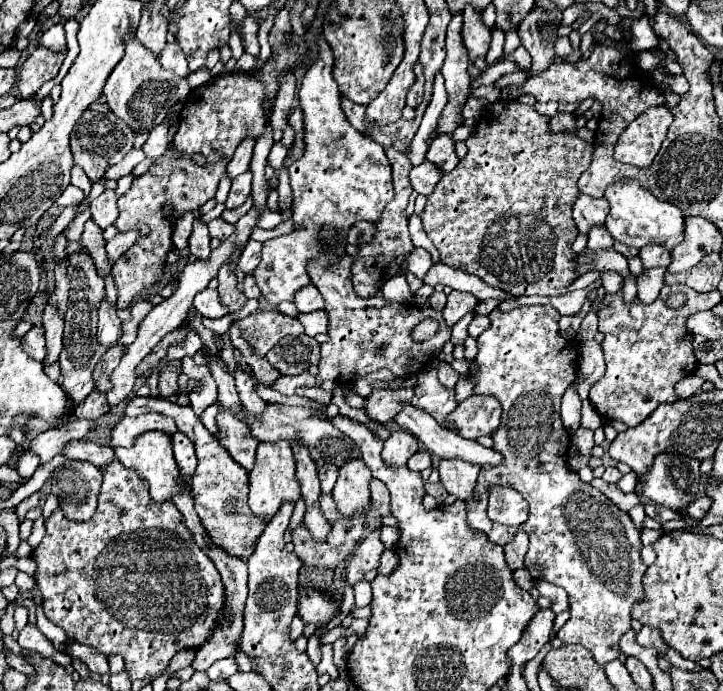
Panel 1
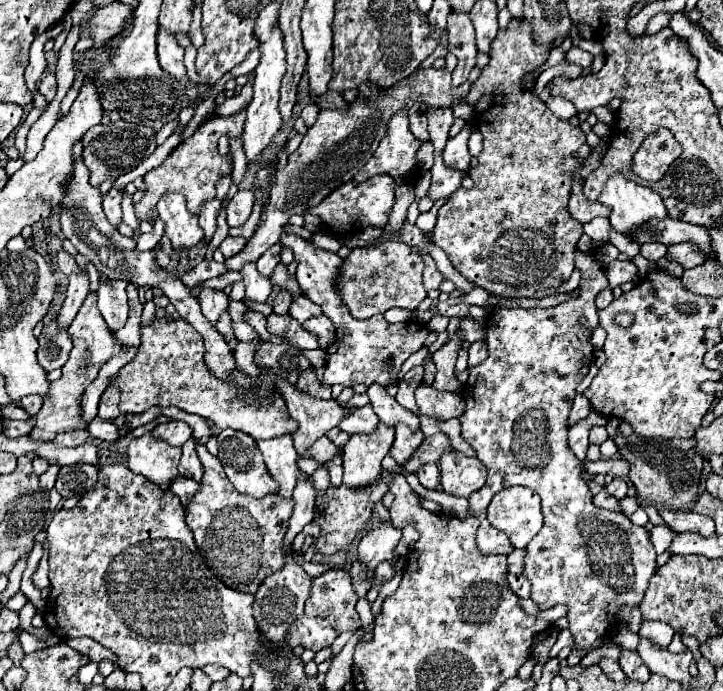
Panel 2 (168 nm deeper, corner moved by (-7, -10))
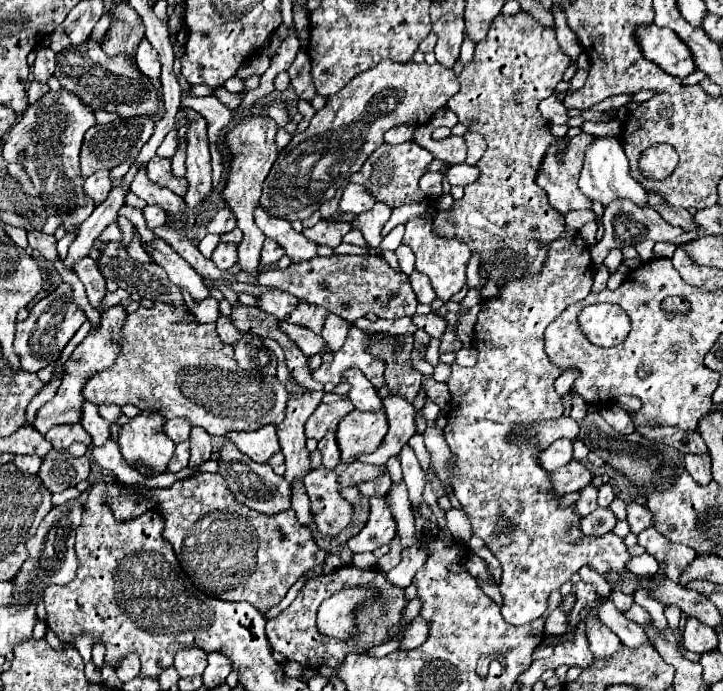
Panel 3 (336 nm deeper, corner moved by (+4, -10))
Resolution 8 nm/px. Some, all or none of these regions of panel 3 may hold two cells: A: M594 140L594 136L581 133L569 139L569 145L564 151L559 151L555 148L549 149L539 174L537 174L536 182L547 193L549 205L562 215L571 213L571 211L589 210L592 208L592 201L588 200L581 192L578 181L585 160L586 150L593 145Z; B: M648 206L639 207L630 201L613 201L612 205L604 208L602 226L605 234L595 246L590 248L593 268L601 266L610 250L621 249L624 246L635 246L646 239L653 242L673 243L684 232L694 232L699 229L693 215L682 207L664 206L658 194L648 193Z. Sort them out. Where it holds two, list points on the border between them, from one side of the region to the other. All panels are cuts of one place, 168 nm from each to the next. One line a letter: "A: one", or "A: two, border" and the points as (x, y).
A: one
B: two, border (648, 205), (668, 223), (680, 226), (685, 231)

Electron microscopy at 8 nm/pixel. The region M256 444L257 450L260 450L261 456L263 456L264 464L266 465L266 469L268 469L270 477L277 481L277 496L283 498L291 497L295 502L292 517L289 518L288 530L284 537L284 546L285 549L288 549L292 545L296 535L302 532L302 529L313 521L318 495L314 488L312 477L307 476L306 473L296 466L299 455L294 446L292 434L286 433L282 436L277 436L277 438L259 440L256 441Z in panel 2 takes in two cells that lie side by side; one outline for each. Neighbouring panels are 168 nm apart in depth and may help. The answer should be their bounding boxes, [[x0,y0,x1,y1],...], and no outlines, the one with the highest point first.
[[256,433,307,496],[284,476,318,549]]

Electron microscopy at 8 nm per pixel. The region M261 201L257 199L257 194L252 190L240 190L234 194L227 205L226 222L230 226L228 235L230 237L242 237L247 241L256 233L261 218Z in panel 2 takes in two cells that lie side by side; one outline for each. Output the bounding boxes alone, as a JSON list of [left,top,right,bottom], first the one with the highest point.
[[226,190,257,227],[228,199,261,241]]

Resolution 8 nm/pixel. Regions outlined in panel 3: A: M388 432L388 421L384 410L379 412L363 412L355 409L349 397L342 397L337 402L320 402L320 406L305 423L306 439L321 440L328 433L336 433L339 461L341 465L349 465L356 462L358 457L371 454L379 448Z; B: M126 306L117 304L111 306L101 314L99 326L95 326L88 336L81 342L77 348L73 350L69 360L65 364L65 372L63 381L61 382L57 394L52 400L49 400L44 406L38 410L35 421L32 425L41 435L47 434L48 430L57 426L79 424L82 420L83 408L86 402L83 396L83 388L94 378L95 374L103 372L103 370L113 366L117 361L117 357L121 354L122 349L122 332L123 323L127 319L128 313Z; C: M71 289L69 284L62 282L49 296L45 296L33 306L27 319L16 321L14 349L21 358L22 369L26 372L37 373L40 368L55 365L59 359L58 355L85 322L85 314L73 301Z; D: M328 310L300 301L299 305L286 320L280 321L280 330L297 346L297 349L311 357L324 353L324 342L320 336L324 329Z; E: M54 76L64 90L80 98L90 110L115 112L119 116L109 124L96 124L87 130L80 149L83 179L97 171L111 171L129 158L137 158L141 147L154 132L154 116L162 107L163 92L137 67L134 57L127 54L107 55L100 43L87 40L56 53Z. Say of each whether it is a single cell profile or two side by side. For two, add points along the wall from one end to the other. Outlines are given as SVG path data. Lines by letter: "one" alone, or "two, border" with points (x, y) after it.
A: two, border (355, 409), (342, 419), (336, 428), (336, 432)
B: one
C: one
D: two, border (285, 320), (301, 325), (319, 335)
E: two, border (119, 118), (136, 116), (153, 118)

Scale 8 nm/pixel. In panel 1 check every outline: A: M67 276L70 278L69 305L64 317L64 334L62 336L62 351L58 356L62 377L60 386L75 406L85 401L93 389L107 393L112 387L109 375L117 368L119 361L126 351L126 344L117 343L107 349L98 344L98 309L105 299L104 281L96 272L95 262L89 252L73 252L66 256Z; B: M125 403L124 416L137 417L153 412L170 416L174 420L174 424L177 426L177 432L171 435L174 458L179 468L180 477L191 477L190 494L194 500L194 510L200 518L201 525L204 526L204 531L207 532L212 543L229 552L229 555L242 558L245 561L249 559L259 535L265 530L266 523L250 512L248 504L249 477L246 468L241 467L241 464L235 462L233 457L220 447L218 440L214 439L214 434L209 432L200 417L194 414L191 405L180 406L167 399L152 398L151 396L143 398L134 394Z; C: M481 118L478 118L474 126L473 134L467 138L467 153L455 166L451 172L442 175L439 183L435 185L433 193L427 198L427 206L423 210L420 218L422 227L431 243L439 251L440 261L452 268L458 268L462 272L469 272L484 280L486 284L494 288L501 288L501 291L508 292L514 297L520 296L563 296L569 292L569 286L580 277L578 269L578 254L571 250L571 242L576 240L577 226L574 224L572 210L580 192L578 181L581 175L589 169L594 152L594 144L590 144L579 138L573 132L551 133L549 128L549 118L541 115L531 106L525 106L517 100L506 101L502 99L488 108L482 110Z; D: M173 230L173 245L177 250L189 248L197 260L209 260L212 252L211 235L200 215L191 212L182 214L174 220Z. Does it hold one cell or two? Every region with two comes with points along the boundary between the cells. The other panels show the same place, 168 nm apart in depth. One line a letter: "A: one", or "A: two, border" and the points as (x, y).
A: two, border (108, 349), (99, 358), (92, 370), (94, 388)
B: two, border (177, 431), (180, 431), (192, 443), (195, 450), (197, 465), (192, 477)
C: one
D: two, border (197, 214), (192, 222), (191, 233), (187, 241), (188, 247)

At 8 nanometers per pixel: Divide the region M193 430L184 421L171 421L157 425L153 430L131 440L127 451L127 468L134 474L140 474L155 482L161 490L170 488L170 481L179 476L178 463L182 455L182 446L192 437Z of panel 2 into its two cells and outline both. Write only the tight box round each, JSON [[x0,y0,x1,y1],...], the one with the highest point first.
[[153,421,193,447],[127,430,182,490]]

